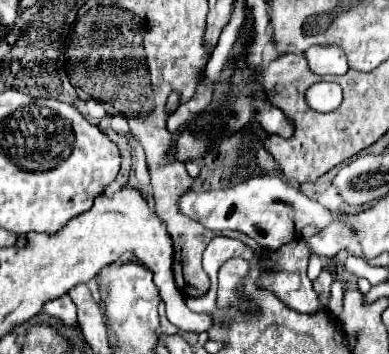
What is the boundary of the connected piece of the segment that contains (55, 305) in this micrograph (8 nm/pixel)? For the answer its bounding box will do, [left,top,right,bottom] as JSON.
[44,295,78,329]

